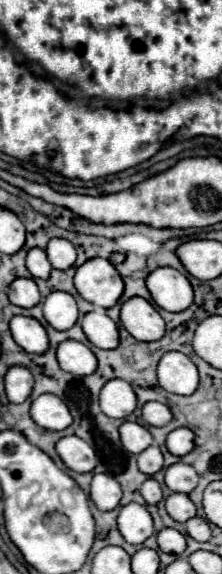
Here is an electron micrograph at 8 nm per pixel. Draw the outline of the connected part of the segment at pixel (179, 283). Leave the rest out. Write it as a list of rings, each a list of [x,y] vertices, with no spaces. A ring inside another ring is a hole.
[[[156,268],[146,278],[146,286],[154,302],[168,312],[182,312],[194,300],[190,280],[176,268]]]

